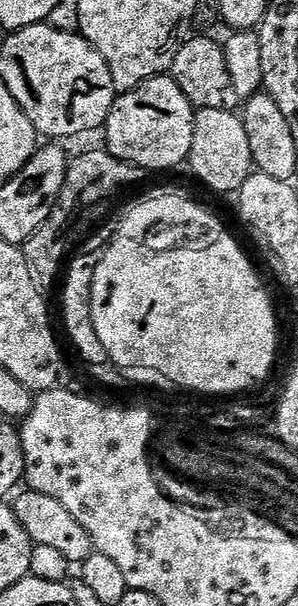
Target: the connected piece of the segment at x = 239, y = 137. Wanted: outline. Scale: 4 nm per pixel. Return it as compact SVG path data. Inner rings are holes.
M199 109L194 122L194 142L187 158L192 172L208 188L216 192L239 193L242 182L254 171L250 154L250 138L246 138L246 126L236 112Z

